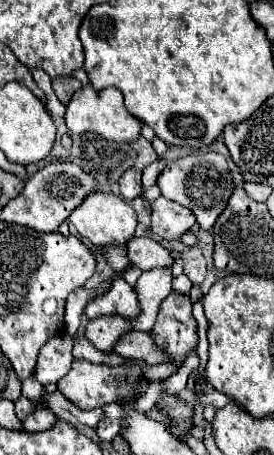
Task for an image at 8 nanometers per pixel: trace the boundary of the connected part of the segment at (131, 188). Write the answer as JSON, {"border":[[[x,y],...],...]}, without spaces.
{"border":[[[131,168],[123,174],[123,178],[119,180],[119,186],[121,186],[121,196],[125,200],[135,200],[141,196],[143,192],[143,186],[141,186],[141,172]]]}

